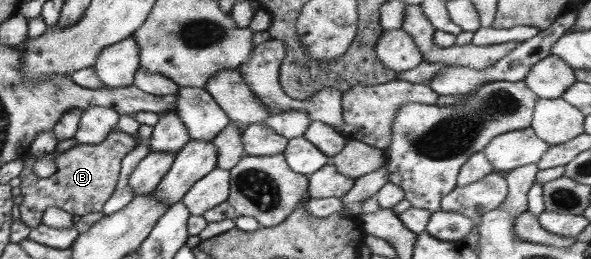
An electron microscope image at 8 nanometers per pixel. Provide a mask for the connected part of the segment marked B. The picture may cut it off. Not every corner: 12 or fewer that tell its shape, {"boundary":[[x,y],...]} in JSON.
{"boundary":[[114,129],[96,145],[76,143],[39,178],[23,157],[22,223],[34,229],[49,207],[102,211],[120,162],[140,142]]}

